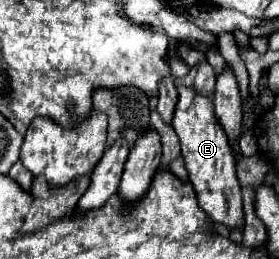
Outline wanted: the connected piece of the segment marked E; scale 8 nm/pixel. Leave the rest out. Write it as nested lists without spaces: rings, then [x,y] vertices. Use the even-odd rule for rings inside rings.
[[[177,86],[179,100],[175,106],[173,122],[179,140],[181,154],[189,172],[189,182],[195,188],[199,208],[213,220],[227,224],[229,228],[243,226],[243,204],[241,204],[241,186],[235,176],[235,158],[229,146],[229,138],[219,124],[213,112],[213,98],[205,100],[205,96],[193,92],[193,86]]]

